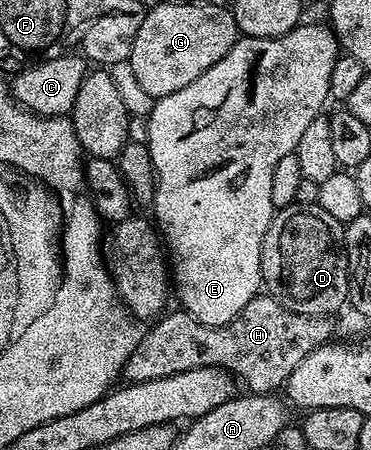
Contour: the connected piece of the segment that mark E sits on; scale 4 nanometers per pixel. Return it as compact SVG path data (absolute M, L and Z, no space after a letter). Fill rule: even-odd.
M305 23L293 27L288 33L275 39L239 38L231 51L220 61L216 61L212 69L208 69L208 73L200 73L200 77L196 77L192 85L184 85L184 89L157 100L154 108L148 112L148 137L145 144L150 148L152 165L158 174L158 188L152 204L152 212L154 211L155 215L153 218L160 228L160 235L164 240L169 262L172 264L172 283L176 288L176 295L178 291L179 301L182 302L179 303L181 310L196 317L196 321L204 325L219 327L232 321L240 313L240 309L244 309L244 305L248 305L248 301L252 301L254 296L259 294L263 286L262 242L276 210L272 205L272 169L276 169L280 157L288 157L297 152L304 129L308 129L308 125L312 125L312 121L323 114L322 106L330 99L328 77L332 77L332 65L336 65L340 54L338 39L329 26Z

